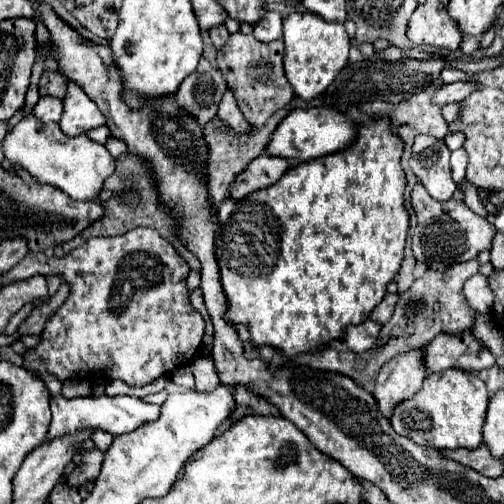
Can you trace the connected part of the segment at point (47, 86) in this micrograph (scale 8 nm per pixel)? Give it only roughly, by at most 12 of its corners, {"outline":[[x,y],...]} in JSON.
{"outline":[[48,70],[40,78],[40,96],[64,98],[68,82],[60,72]]}

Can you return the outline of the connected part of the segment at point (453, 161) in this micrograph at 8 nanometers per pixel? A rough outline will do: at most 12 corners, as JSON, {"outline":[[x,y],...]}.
{"outline":[[454,150],[450,158],[452,176],[458,184],[456,200],[462,200],[460,184],[464,180],[468,156]]}

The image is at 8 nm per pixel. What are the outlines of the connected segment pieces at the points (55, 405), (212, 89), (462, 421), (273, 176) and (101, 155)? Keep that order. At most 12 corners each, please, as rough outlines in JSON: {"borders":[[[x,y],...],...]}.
{"borders":[[[132,396],[50,398],[46,440],[84,428],[128,434],[160,416]],[[206,58],[184,78],[180,108],[208,124],[226,80]],[[430,374],[396,404],[398,434],[440,450],[482,444],[486,384]],[[254,158],[228,186],[228,198],[272,186],[290,162]],[[28,114],[2,152],[36,182],[94,200],[114,158]]]}

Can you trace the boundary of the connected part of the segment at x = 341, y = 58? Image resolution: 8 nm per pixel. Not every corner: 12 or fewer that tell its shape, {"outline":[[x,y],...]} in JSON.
{"outline":[[284,18],[284,74],[310,102],[348,62],[342,24]]}

